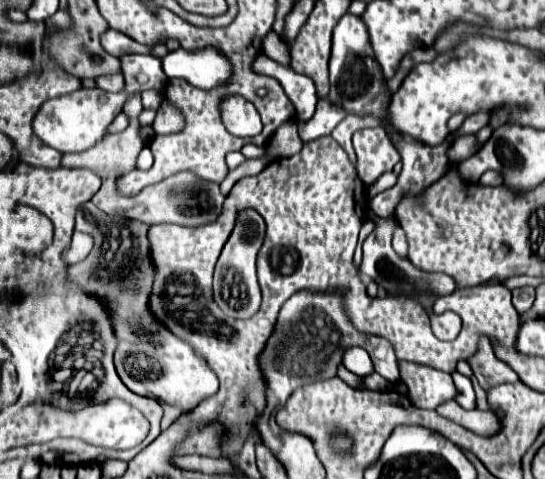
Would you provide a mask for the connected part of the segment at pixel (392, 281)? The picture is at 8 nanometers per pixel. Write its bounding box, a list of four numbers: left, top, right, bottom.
[359,213,457,315]

